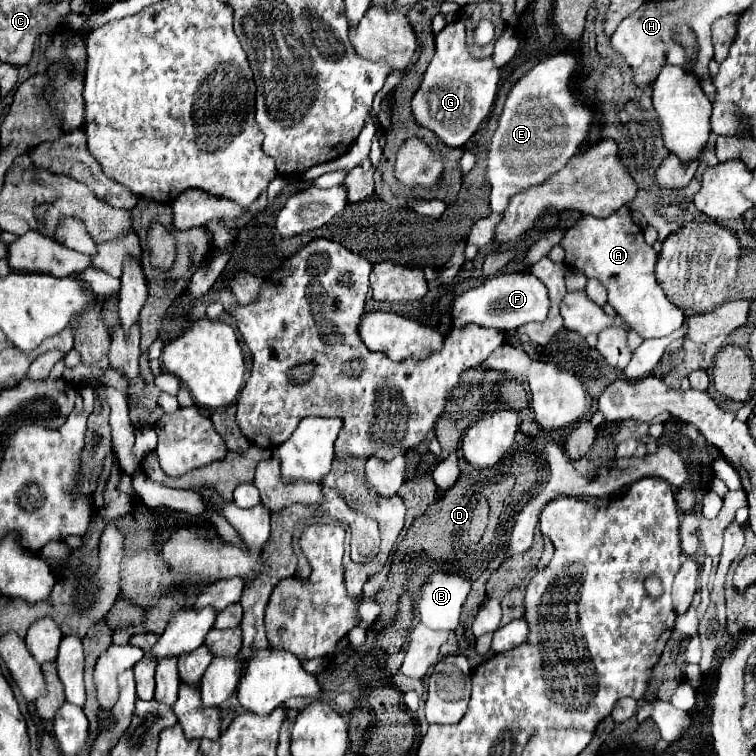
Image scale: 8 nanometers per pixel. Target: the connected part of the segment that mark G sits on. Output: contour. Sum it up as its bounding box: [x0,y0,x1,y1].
[411,22,499,148]

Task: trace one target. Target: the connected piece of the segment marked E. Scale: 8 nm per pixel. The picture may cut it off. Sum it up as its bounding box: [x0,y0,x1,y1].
[485,54,593,214]

